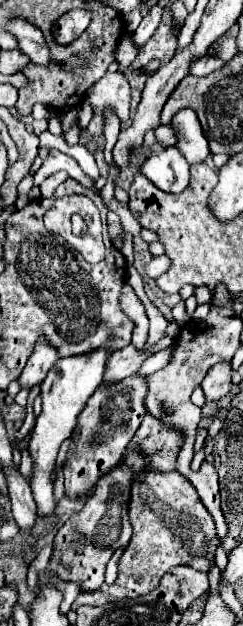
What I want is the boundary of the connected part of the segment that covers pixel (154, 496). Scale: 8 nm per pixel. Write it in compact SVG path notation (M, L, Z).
M146 472L132 484L132 500L128 508L134 526L132 540L118 562L118 576L112 586L102 586L96 592L80 592L72 610L78 606L102 606L114 600L136 598L152 592L164 572L172 566L184 564L208 572L210 560L216 550L216 528L210 512L200 502L194 486L180 472Z

